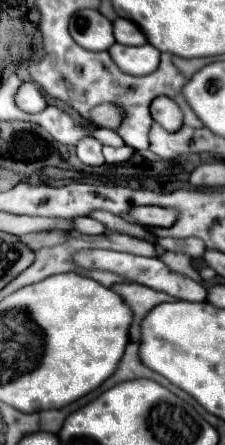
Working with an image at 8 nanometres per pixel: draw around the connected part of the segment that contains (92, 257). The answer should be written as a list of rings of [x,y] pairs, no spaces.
[[[83,250],[83,252],[77,252],[77,264],[81,268],[99,268],[99,270],[111,270],[111,272],[117,272],[121,276],[125,276],[127,280],[131,282],[139,282],[139,284],[145,284],[149,288],[155,288],[155,290],[161,290],[161,292],[167,292],[171,294],[173,298],[179,298],[179,300],[187,300],[187,302],[201,302],[205,300],[207,296],[207,290],[179,274],[179,272],[173,272],[167,264],[163,264],[159,258],[145,258],[145,256],[133,256],[133,254],[123,254],[123,252],[113,252],[113,250]]]

